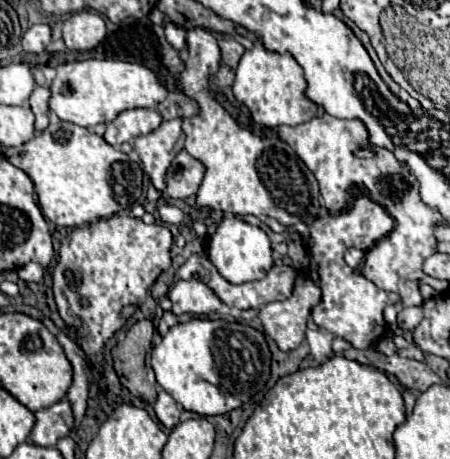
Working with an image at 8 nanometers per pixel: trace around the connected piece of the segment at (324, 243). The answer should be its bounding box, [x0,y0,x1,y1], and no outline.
[306,191,400,349]

